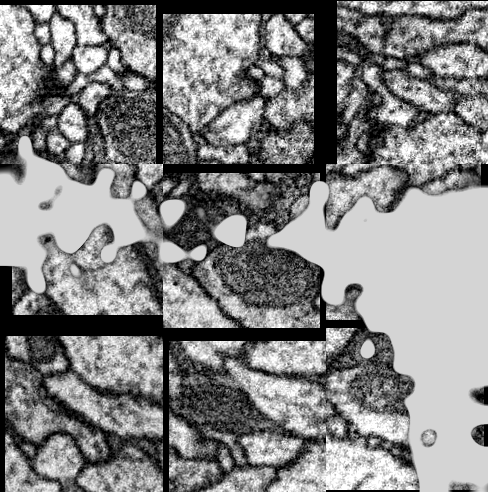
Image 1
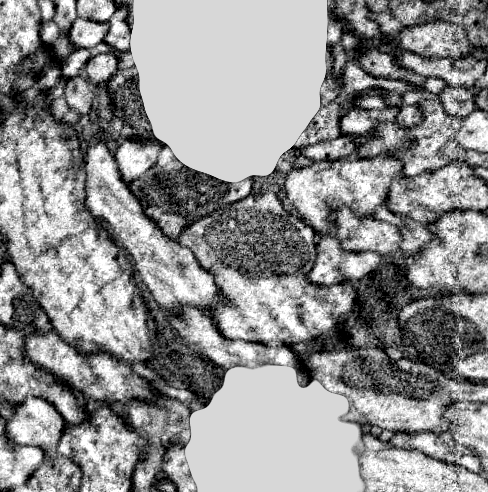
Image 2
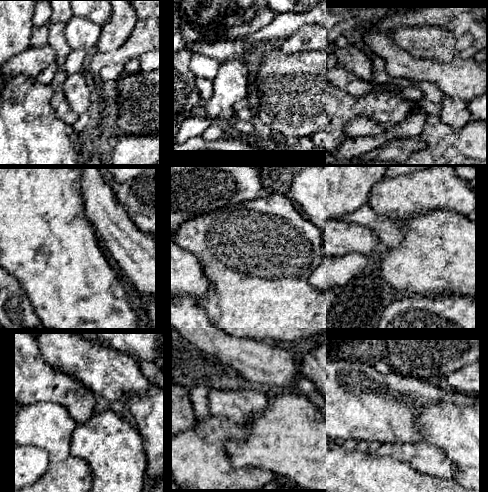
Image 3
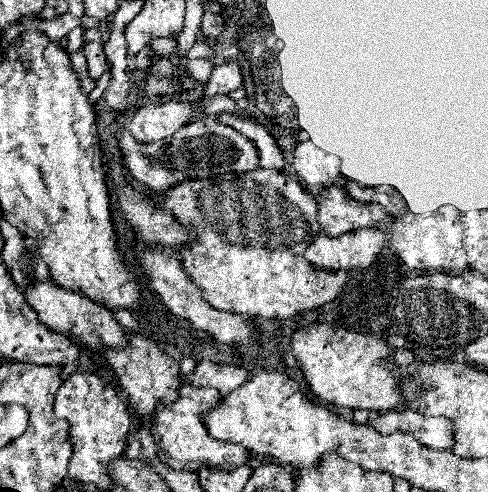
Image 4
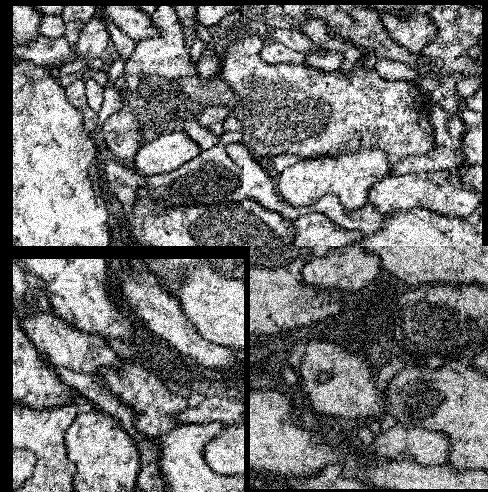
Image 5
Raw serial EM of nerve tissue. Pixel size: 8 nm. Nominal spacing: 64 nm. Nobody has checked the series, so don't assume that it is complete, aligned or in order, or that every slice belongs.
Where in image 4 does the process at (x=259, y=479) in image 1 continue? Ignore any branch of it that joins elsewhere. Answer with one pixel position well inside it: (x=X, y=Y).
(x=184, y=443)

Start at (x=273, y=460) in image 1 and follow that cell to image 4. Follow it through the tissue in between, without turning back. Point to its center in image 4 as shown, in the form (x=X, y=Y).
(x=225, y=378)

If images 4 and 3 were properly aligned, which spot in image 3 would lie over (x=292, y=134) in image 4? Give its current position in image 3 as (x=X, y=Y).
(x=292, y=142)

